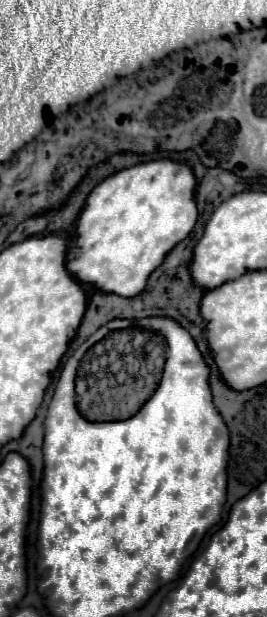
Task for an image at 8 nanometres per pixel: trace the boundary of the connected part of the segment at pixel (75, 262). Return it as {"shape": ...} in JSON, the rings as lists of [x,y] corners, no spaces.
{"shape":[[[156,159],[140,163],[114,173],[92,189],[86,199],[86,207],[78,217],[76,241],[68,251],[68,271],[76,275],[82,283],[90,283],[100,291],[116,293],[120,297],[136,297],[150,277],[150,273],[164,261],[168,251],[176,243],[188,237],[198,219],[196,209],[196,177],[186,163],[176,163],[170,159]]]}

